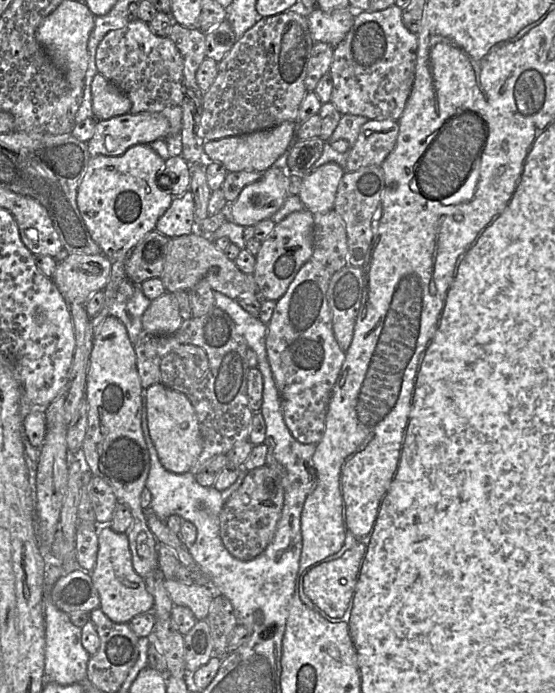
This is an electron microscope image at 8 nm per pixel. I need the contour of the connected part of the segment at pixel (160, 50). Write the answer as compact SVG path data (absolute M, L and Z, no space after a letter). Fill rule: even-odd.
M139 19L108 32L96 50L96 68L99 74L117 86L130 100L130 113L155 112L164 115L170 126L167 136L179 136L182 129L183 58L169 37L155 35L149 23Z

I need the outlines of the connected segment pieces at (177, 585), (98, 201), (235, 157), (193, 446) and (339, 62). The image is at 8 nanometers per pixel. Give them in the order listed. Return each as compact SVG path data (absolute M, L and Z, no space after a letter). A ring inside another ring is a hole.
M165 579L164 587L173 605L188 607L197 620L205 620L215 591L197 584L187 585L175 579Z
M149 144L134 145L119 156L90 156L76 203L91 238L110 260L125 259L148 232L155 230L157 220L171 205L174 197L159 186L163 170L165 160Z
M285 121L270 129L206 141L204 153L206 161L216 161L224 165L228 172L259 171L265 172L287 149L295 129L296 123Z
M162 383L148 387L145 397L148 430L160 463L175 474L190 471L203 449L203 439L192 404L184 394Z
M397 5L358 13L346 37L334 48L329 71L333 80L331 102L342 115L397 121L412 91L417 50L417 34L404 26L402 9Z

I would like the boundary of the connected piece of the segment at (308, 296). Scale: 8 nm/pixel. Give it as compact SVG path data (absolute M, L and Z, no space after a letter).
M313 260L307 261L290 283L286 293L276 302L267 325L266 351L286 426L300 443L317 444L325 429L326 412L332 389L345 360L332 330L332 313L328 304L327 290L333 274Z

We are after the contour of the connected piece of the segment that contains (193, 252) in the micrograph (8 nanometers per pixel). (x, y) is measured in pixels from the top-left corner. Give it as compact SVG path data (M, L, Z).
M190 233L170 238L160 279L165 290L170 293L188 291L199 281L205 279L213 291L220 292L233 300L243 294L260 296L253 274L242 272L234 261L216 247L215 241L210 238L209 234Z

